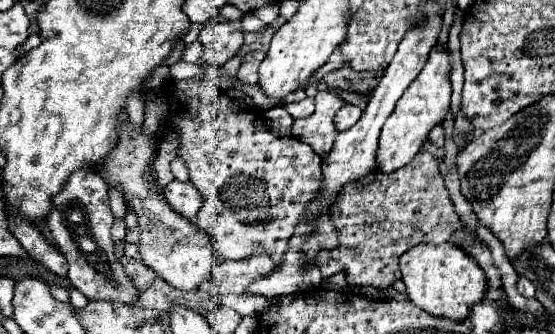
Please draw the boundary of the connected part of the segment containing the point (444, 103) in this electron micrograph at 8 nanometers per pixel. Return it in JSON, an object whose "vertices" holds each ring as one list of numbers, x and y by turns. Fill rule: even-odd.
{"vertices":[[436,46,430,52,430,58,418,78,410,84,410,88,404,92,404,96,398,100,394,112,390,118,384,122,380,140,378,140,378,150,376,150,376,166,380,172,390,174,402,166,406,166,420,150,422,142,428,136,428,132,440,124,448,112,450,106,450,54,444,48]]}

